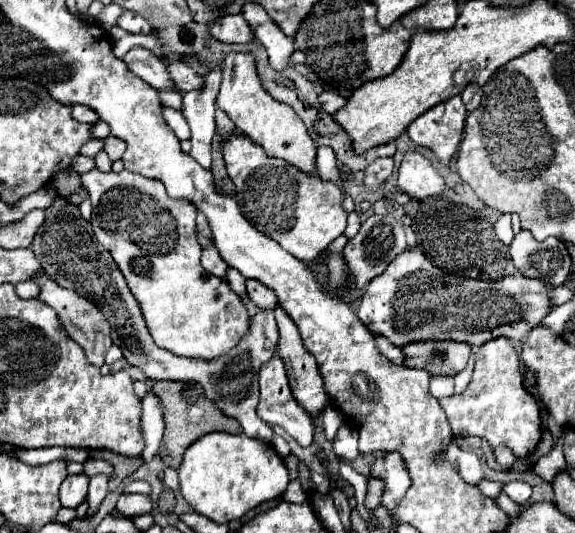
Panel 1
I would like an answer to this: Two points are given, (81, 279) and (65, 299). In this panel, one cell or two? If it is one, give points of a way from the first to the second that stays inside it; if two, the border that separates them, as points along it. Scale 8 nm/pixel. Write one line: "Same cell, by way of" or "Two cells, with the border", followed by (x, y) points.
Two cells, with the border (44, 273), (53, 278), (60, 286), (74, 290), (82, 298), (90, 300), (104, 313), (106, 320), (108, 320), (111, 326), (113, 344)

